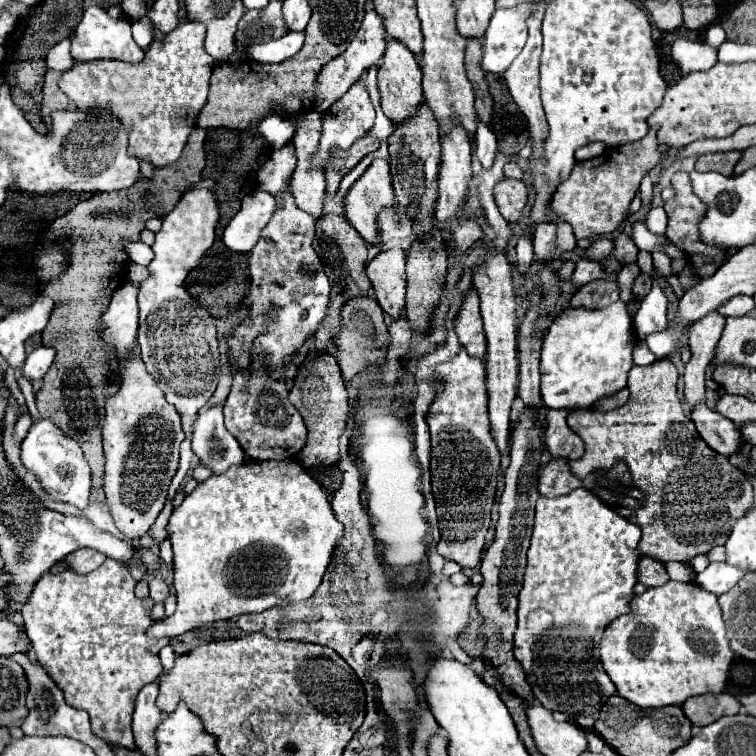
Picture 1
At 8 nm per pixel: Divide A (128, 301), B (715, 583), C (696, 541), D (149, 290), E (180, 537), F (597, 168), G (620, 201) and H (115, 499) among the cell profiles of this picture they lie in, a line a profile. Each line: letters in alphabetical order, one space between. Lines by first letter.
A
B
C
D
E
F G
H

